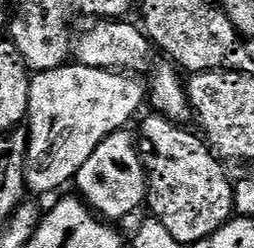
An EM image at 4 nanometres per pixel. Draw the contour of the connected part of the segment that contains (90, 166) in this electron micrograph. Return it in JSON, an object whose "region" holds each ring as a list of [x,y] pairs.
{"region":[[[128,131],[112,133],[94,148],[86,163],[82,164],[74,178],[75,192],[93,213],[109,223],[117,223],[128,217],[148,196],[148,175],[144,172],[144,160],[140,157],[138,141]]]}

